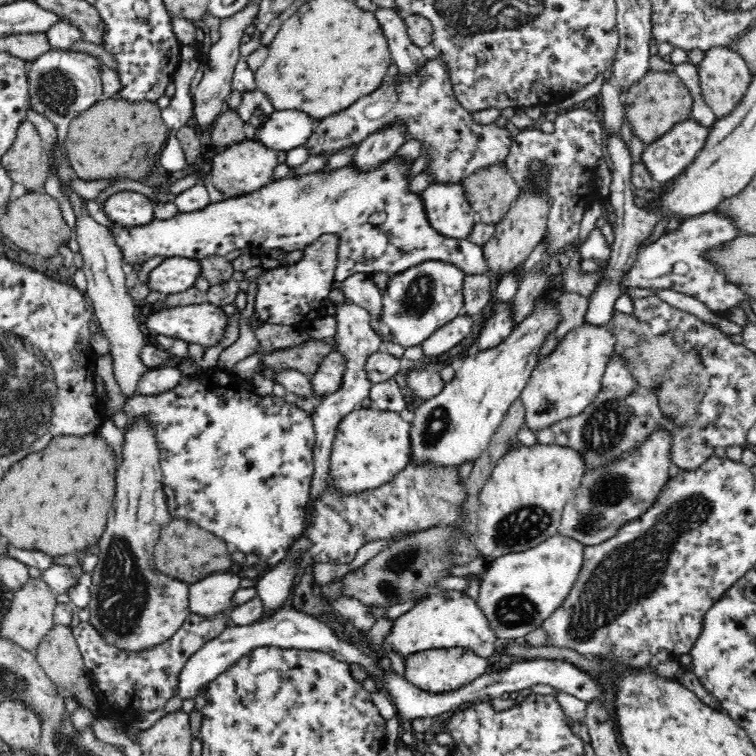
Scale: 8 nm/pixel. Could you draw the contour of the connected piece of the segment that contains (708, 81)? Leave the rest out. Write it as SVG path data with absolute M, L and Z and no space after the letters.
M727 47L712 48L705 52L703 60L698 65L698 77L700 77L702 97L717 118L728 116L740 104L752 75L745 60Z

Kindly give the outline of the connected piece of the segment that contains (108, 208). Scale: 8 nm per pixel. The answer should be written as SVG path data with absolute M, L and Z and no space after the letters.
M135 191L116 194L106 200L102 207L111 221L122 225L139 227L155 218L152 201Z

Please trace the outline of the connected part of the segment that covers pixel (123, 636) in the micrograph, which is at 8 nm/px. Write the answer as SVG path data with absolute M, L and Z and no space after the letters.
M148 413L136 415L122 430L122 462L116 468L116 496L108 512L108 528L98 544L98 561L91 573L89 621L106 642L124 651L141 651L168 640L191 613L189 584L161 573L153 561L153 548L160 530L171 522L163 488L156 429Z

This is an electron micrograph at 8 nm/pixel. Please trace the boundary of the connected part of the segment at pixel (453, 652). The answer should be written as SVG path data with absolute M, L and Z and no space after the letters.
M460 647L431 648L420 652L411 652L405 656L403 676L423 691L445 693L465 687L469 682L491 669L486 657L476 656L471 650Z

